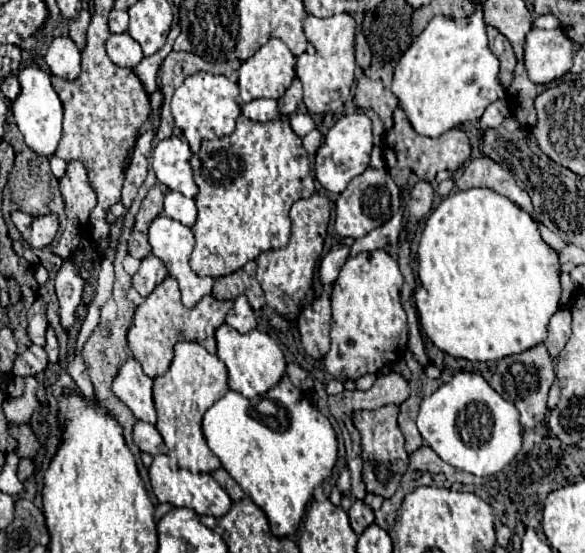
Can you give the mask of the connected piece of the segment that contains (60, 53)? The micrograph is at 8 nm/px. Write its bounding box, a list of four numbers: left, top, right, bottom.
[45,36,81,80]

